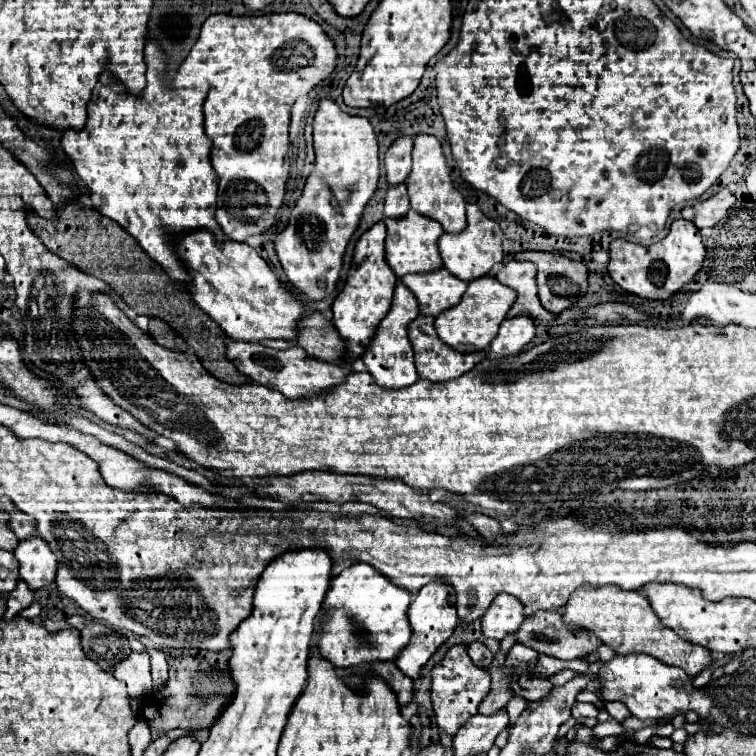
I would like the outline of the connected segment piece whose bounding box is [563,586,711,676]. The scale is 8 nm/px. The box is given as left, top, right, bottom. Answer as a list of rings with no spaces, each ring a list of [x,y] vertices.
[[[617,586],[579,588],[571,594],[571,602],[565,606],[563,620],[565,624],[579,624],[581,628],[593,632],[603,644],[613,648],[615,654],[625,656],[631,652],[643,652],[665,664],[683,668],[689,676],[697,676],[711,664],[709,650],[703,646],[693,646],[691,642],[679,638],[671,628],[665,628],[653,614],[649,600],[635,590],[623,590]]]

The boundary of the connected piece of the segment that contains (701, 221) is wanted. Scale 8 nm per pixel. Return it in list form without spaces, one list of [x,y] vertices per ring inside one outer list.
[[[721,190],[715,196],[711,196],[709,200],[683,208],[683,218],[691,220],[697,228],[715,226],[723,216],[727,216],[727,212],[735,206],[735,202],[737,202],[737,198],[729,190]]]

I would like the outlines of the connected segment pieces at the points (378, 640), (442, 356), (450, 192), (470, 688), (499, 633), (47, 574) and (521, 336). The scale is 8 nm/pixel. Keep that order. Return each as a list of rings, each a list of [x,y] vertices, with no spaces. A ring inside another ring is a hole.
[[[351,564],[331,580],[325,598],[325,616],[321,636],[317,640],[321,656],[333,662],[337,668],[357,666],[373,660],[395,660],[395,656],[403,652],[413,636],[407,620],[409,604],[411,592],[397,588],[393,580],[385,580],[385,576],[381,576],[381,572],[369,564]]]
[[[417,316],[409,324],[409,340],[415,350],[415,366],[419,378],[431,382],[447,382],[469,372],[475,364],[485,358],[485,352],[473,352],[473,356],[461,356],[453,352],[433,330],[431,316]]]
[[[417,134],[413,138],[413,170],[407,176],[409,200],[415,212],[437,220],[445,232],[461,232],[465,228],[465,198],[453,186],[449,178],[449,168],[445,164],[441,144],[431,134]]]
[[[457,644],[447,650],[443,660],[431,670],[431,686],[433,686],[433,712],[437,726],[443,734],[455,736],[455,732],[471,718],[477,714],[477,708],[481,700],[489,694],[491,690],[491,674],[485,668],[479,668],[471,662],[467,654],[467,646]]]
[[[497,596],[493,604],[487,608],[485,616],[481,618],[481,630],[487,638],[501,640],[509,632],[517,632],[521,622],[525,620],[523,614],[525,606],[515,596]]]
[[[37,536],[19,540],[13,554],[19,560],[21,580],[25,580],[29,584],[29,588],[39,590],[55,578],[57,556],[49,550],[45,540],[37,538]]]
[[[529,316],[505,318],[499,334],[493,338],[489,346],[491,358],[507,358],[519,354],[535,336],[535,322]]]

